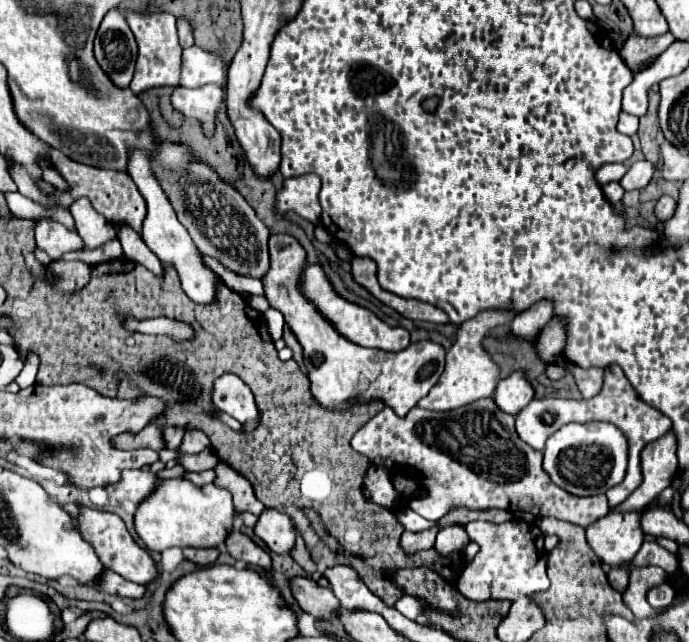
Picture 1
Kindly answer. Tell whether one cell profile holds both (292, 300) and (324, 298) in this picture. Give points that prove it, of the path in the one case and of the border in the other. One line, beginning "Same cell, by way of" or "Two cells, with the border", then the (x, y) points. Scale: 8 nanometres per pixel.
Two cells, with the border (303, 272), (302, 279), (298, 283), (299, 290), (302, 291), (302, 295), (306, 299), (310, 299), (314, 303), (314, 307), (333, 325)

